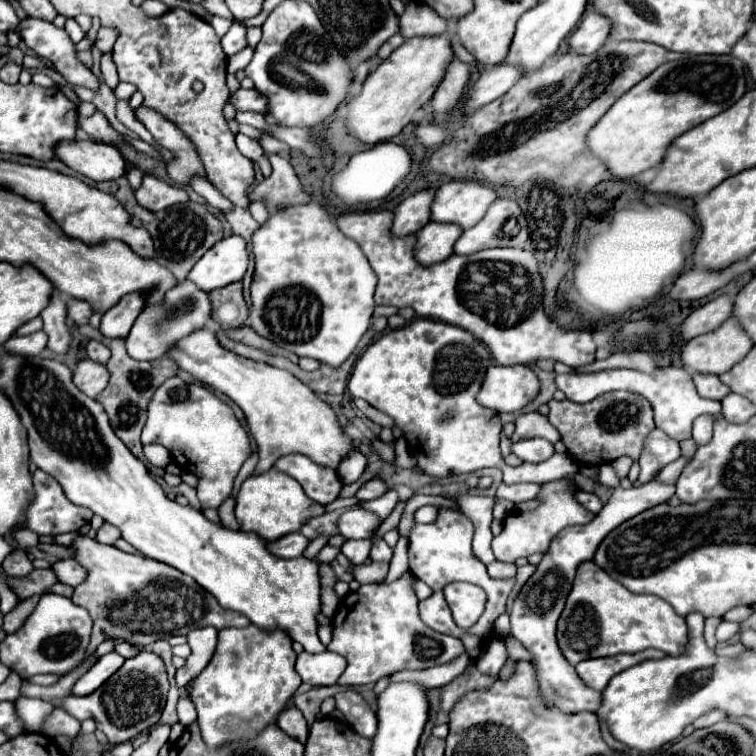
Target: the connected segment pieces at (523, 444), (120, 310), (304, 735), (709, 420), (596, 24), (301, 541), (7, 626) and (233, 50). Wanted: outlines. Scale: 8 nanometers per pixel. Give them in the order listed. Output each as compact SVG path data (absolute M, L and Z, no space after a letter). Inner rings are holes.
M533 438L533 440L519 440L511 446L511 452L521 458L523 462L545 462L549 460L555 450L553 444L549 444L549 440L541 440L541 438Z
M143 292L123 296L111 310L107 310L103 314L101 328L99 328L101 334L109 336L109 338L125 338L143 308L145 308Z
M289 706L289 708L285 708L285 710L279 714L277 726L279 726L285 734L289 734L291 738L295 738L295 740L299 740L299 742L303 742L303 744L305 744L307 738L309 738L309 726L307 726L303 714L301 714L295 706Z
M699 416L695 422L693 422L693 440L695 444L705 444L711 440L711 430L713 430L713 422L715 422L715 416Z
M587 12L577 26L575 34L569 36L569 52L595 54L609 38L611 22L603 14Z
M291 532L279 540L267 542L267 548L269 548L269 552L273 552L279 558L297 558L303 554L307 544L309 544L309 540L303 534Z
M31 596L31 598L27 598L27 600L21 600L9 614L3 616L1 630L3 630L5 634L13 634L15 630L19 630L19 628L25 624L27 616L29 616L29 614L33 612L33 608L37 606L37 602L39 602L39 596Z
M237 20L233 22L233 26L229 28L229 32L221 38L221 46L223 46L223 52L227 56L233 56L233 54L237 54L239 50L243 50L247 46L243 22L237 22Z

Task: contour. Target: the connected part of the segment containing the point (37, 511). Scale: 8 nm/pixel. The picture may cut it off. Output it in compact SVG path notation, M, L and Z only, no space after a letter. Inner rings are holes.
M35 470L33 474L35 500L27 510L27 528L37 534L63 534L79 530L93 516L91 510L69 502L55 478L49 478L43 470Z

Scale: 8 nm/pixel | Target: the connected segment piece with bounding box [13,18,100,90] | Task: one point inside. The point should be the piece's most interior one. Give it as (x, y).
(42, 37)

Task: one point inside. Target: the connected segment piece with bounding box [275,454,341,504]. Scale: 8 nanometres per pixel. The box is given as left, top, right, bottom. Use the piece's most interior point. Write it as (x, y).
(322, 486)

